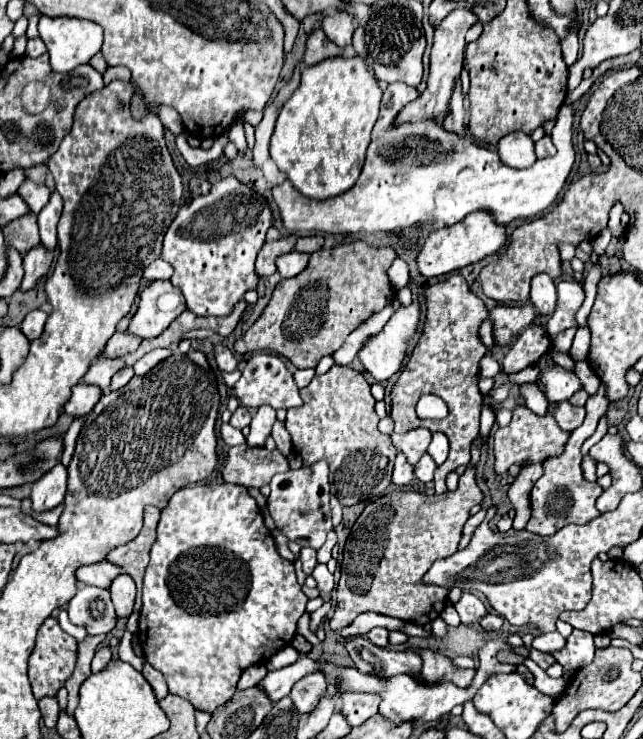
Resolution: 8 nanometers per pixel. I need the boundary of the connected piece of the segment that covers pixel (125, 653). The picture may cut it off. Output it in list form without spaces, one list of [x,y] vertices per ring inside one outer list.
[[[126,631],[119,643],[119,659],[129,662],[137,671],[141,672],[144,665],[144,659],[140,659],[140,657],[134,653],[133,648],[131,647],[131,641],[132,634]]]

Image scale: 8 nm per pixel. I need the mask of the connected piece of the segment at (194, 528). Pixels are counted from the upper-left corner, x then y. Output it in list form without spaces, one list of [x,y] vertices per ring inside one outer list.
[[[207,483],[207,485],[185,487],[185,489],[177,491],[169,499],[169,505],[161,511],[161,519],[159,519],[159,525],[157,525],[157,539],[151,547],[151,561],[149,561],[145,577],[143,577],[143,609],[141,609],[141,615],[139,615],[137,637],[139,637],[143,655],[149,661],[149,665],[153,665],[157,671],[163,673],[163,677],[169,685],[169,693],[183,697],[195,709],[211,713],[217,707],[225,705],[233,697],[233,693],[237,689],[237,681],[249,665],[267,663],[273,653],[277,653],[279,649],[287,647],[293,641],[295,631],[297,631],[297,621],[305,613],[307,601],[309,599],[305,597],[305,593],[301,591],[301,585],[297,583],[293,563],[285,561],[277,553],[275,541],[273,541],[269,529],[263,523],[261,509],[257,507],[255,499],[249,495],[249,491],[245,487],[231,485],[231,483]]]

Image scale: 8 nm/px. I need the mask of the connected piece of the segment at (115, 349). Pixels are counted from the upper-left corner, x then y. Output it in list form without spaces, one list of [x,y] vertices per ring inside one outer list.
[[[115,331],[115,335],[109,339],[109,343],[105,347],[105,355],[107,357],[117,357],[117,355],[131,353],[139,347],[139,343],[141,343],[139,337],[133,337],[127,331]]]

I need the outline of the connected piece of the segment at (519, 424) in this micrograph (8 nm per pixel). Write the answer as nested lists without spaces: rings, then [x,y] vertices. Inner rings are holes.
[[[517,407],[513,411],[513,419],[507,427],[499,427],[493,433],[493,441],[495,441],[495,473],[505,473],[513,463],[521,465],[523,461],[529,463],[539,463],[545,461],[553,455],[559,455],[563,451],[563,445],[567,443],[569,433],[561,431],[559,425],[553,419],[553,413],[549,409],[547,417],[539,417],[533,411],[529,411],[527,407]]]

